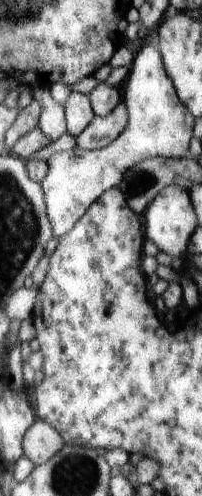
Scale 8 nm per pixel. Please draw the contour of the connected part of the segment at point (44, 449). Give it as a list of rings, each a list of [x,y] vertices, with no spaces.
[[[38,420],[38,423],[34,423],[25,435],[24,457],[30,459],[35,466],[44,464],[56,455],[64,445],[64,439],[60,437],[52,425]]]

